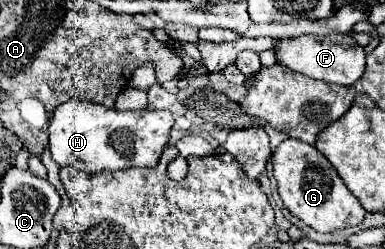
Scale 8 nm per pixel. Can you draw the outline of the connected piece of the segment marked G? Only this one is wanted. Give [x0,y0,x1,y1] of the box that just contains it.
[271,139,365,233]

